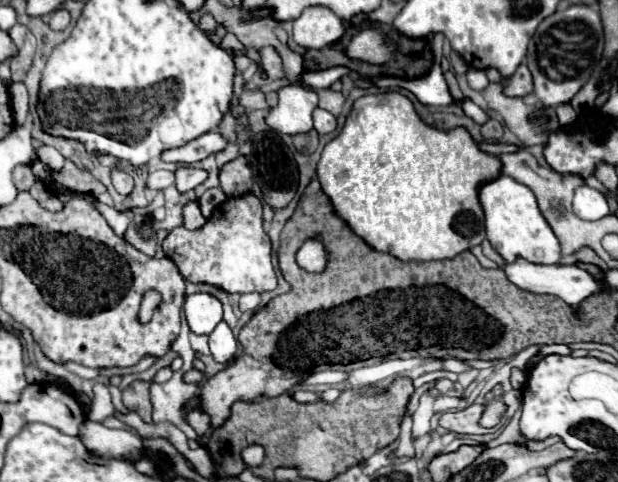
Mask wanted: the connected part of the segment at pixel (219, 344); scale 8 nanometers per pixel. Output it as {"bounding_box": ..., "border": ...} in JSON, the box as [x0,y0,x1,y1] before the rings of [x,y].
{"bounding_box":[209,321,237,363],"border":[[[225,321],[217,323],[217,327],[209,333],[209,349],[211,349],[211,355],[215,357],[215,361],[219,361],[219,363],[233,357],[233,353],[237,349],[237,339],[233,337],[233,333]]]}

